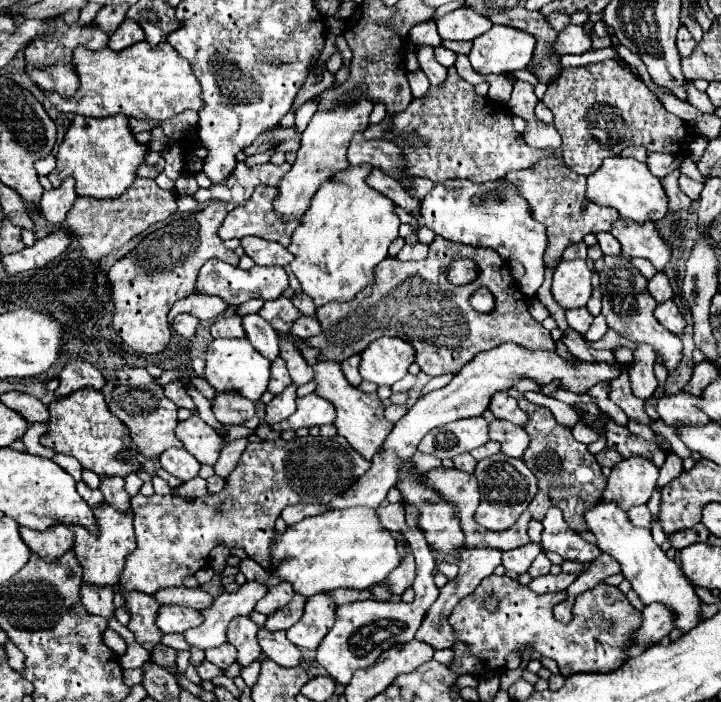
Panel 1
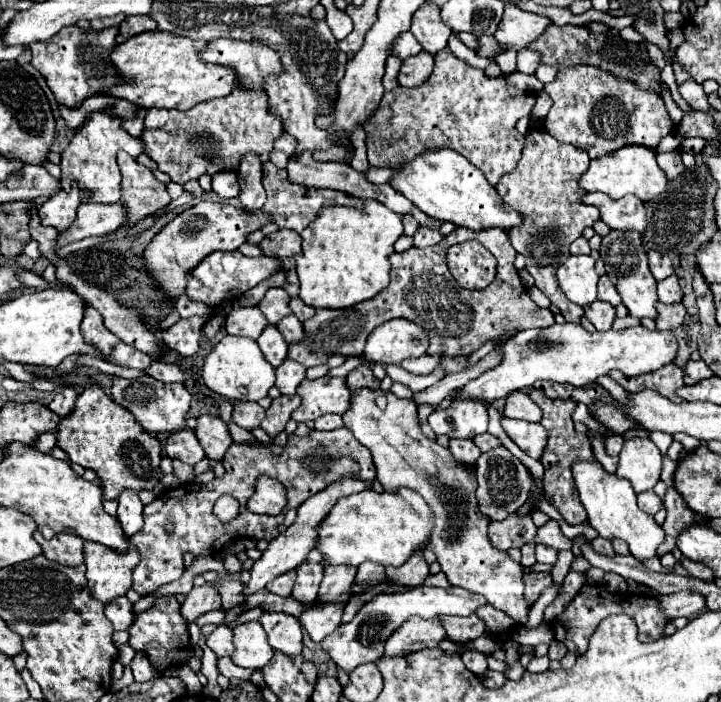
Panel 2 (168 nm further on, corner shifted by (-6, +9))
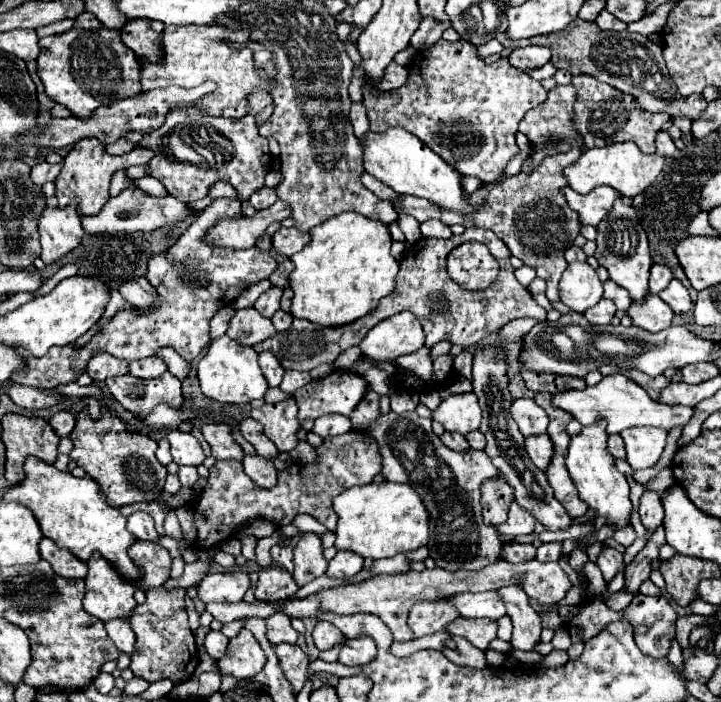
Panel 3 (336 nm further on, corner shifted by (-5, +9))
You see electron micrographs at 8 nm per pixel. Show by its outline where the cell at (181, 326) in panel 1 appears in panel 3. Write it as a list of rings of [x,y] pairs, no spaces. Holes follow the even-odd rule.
[[[138,277],[138,279],[132,279],[128,281],[124,287],[118,289],[122,293],[122,297],[130,303],[134,303],[136,307],[140,309],[154,309],[156,307],[156,299],[158,299],[158,293],[156,293],[156,287],[150,285],[150,281],[146,277]]]

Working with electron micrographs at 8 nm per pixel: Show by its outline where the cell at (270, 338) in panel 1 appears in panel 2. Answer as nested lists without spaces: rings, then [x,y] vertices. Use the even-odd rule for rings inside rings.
[[[269,325],[265,327],[263,335],[257,339],[261,351],[263,351],[263,357],[277,369],[285,357],[287,357],[287,341],[283,339],[283,335],[277,331],[275,325]]]

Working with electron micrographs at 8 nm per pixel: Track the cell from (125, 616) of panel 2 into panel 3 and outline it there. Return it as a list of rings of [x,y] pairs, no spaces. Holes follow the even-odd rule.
[[[110,619],[110,623],[106,623],[106,631],[108,637],[114,641],[114,645],[124,651],[124,653],[132,653],[134,651],[134,631],[130,627],[130,619]]]

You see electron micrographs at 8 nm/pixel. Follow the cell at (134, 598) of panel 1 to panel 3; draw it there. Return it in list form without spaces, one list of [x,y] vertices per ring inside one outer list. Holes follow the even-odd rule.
[[[162,587],[146,591],[146,601],[134,607],[134,615],[130,617],[130,625],[136,633],[134,655],[130,655],[130,669],[136,677],[144,677],[146,681],[172,679],[174,683],[186,681],[192,677],[198,665],[198,649],[194,635],[188,627],[188,615],[184,609],[184,589],[166,591]]]

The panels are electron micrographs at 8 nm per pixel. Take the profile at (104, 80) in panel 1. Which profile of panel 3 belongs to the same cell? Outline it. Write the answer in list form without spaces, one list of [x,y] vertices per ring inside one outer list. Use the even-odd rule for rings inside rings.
[[[180,25],[180,27],[166,27],[162,31],[162,49],[164,57],[162,63],[146,63],[140,59],[142,71],[140,71],[140,83],[142,91],[178,85],[184,89],[198,87],[206,81],[216,83],[216,91],[198,99],[194,107],[204,111],[206,115],[220,115],[220,117],[242,117],[248,113],[246,95],[254,89],[264,85],[260,83],[256,71],[254,71],[254,59],[252,51],[246,47],[250,41],[248,31],[236,31],[228,27],[198,27],[198,25]],[[226,41],[236,41],[242,47],[234,47]]]

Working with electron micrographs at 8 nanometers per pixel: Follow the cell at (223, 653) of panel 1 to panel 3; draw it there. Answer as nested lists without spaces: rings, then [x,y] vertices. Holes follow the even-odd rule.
[[[210,631],[204,639],[204,647],[212,659],[220,659],[226,653],[228,637],[222,631]]]

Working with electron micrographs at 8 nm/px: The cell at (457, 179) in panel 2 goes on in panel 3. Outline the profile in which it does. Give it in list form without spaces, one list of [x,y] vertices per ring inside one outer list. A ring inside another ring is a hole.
[[[390,127],[384,133],[366,133],[366,147],[364,147],[364,169],[374,175],[384,185],[392,187],[396,193],[408,193],[422,199],[428,199],[430,203],[456,213],[474,213],[478,211],[478,205],[472,205],[468,201],[468,193],[462,189],[462,175],[450,167],[438,153],[430,151],[416,135],[408,133],[402,127]]]

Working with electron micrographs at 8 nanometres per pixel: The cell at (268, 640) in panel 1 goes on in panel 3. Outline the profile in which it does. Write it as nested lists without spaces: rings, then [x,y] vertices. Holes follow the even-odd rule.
[[[274,613],[266,619],[266,639],[270,639],[272,645],[278,645],[278,643],[296,645],[298,633],[292,629],[292,623],[290,623],[288,615]]]

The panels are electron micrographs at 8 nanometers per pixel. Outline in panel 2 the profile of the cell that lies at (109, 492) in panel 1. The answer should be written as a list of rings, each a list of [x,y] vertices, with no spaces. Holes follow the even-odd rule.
[[[123,491],[123,495],[119,497],[117,517],[119,517],[127,537],[141,531],[141,527],[143,527],[143,503],[135,495],[135,491]]]

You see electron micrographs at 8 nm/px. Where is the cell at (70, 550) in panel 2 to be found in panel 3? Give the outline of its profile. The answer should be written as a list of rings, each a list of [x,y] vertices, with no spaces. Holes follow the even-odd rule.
[[[46,537],[40,541],[40,555],[62,577],[68,577],[68,579],[84,579],[86,577],[88,563],[82,563],[72,551],[60,549],[56,543],[52,543]]]

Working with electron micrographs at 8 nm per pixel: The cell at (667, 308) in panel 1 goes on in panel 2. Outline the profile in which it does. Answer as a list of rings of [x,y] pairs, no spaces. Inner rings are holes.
[[[657,303],[657,319],[655,325],[657,329],[677,329],[679,325],[683,325],[683,317],[685,317],[685,307],[681,303],[677,305],[663,305]]]

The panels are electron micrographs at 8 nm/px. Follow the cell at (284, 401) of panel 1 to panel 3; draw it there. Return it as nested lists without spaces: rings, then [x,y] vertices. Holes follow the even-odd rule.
[[[290,397],[276,405],[264,403],[260,409],[252,411],[252,417],[264,425],[266,437],[274,441],[278,451],[290,451],[298,443],[296,431],[300,423],[296,419],[296,413],[298,413],[296,399]]]

